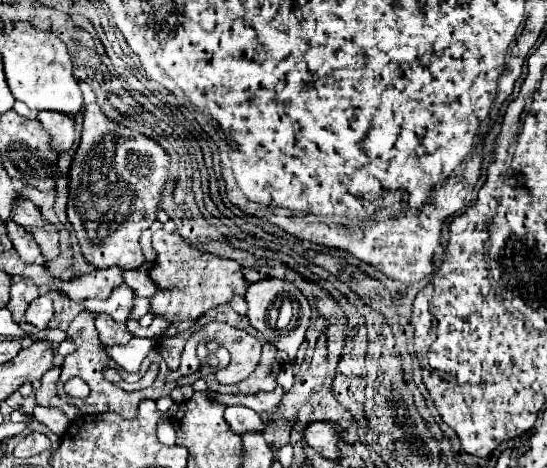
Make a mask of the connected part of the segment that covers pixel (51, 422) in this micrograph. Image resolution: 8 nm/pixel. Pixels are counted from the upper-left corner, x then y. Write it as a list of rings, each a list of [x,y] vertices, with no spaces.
[[[36,406],[34,408],[34,418],[38,418],[38,422],[42,422],[44,426],[48,426],[58,436],[62,436],[68,430],[68,426],[70,426],[70,420],[66,418],[66,414],[60,412],[60,410],[56,410],[56,408]]]

